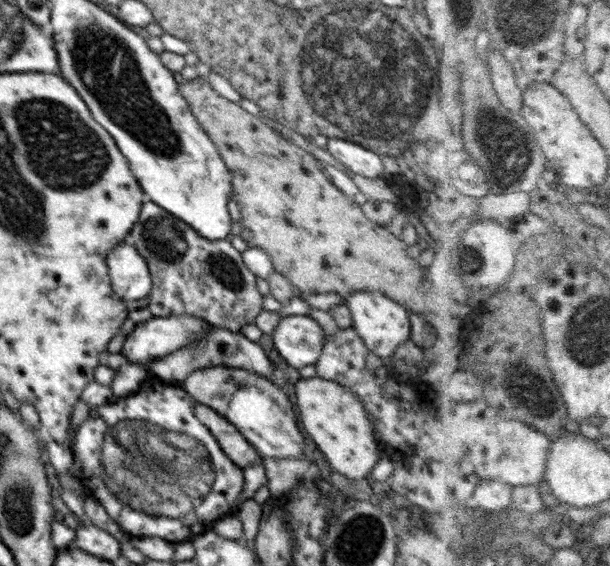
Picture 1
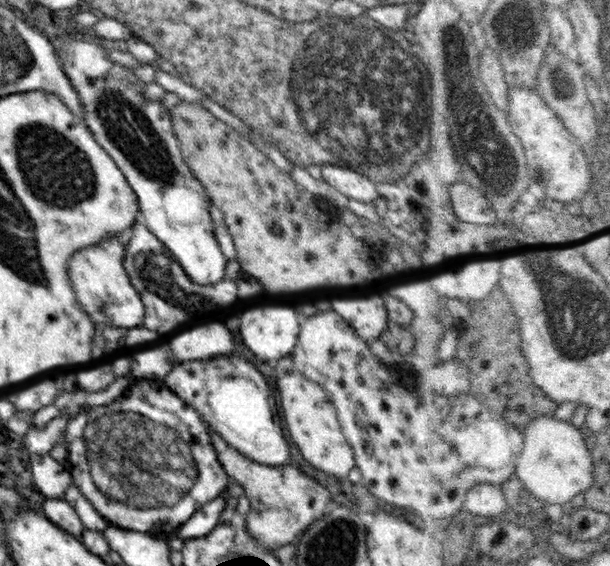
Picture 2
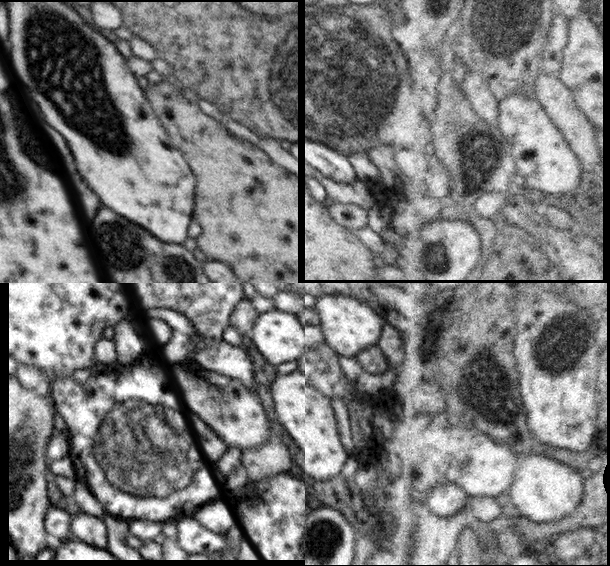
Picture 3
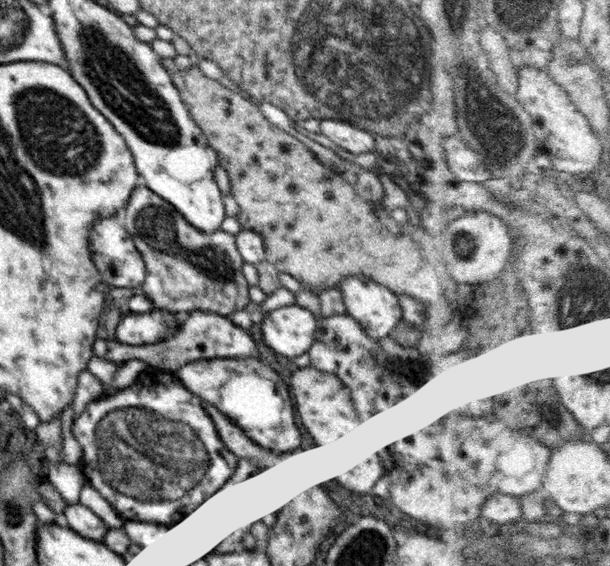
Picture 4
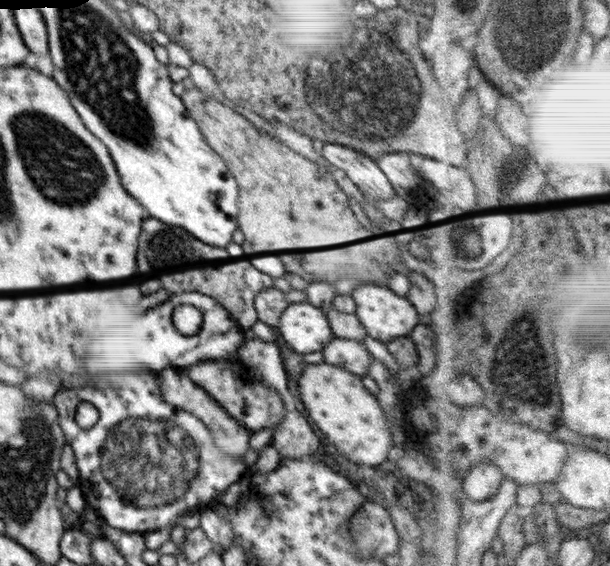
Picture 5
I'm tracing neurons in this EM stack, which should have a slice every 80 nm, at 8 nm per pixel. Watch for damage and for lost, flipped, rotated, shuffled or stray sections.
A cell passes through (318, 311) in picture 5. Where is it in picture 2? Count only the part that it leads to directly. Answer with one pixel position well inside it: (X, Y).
(272, 329)

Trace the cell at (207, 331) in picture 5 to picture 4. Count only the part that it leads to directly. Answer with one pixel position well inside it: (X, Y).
(144, 329)

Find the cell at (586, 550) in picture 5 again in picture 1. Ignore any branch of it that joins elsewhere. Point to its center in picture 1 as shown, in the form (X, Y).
(568, 564)

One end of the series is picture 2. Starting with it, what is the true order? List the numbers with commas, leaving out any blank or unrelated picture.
2, 4, 1, 3, 5

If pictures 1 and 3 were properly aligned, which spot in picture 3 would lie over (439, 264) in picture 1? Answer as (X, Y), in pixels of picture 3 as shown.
(406, 265)

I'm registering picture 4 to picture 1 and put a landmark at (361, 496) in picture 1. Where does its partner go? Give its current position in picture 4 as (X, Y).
(367, 510)

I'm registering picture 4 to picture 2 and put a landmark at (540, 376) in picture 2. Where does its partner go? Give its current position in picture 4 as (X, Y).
(566, 396)

